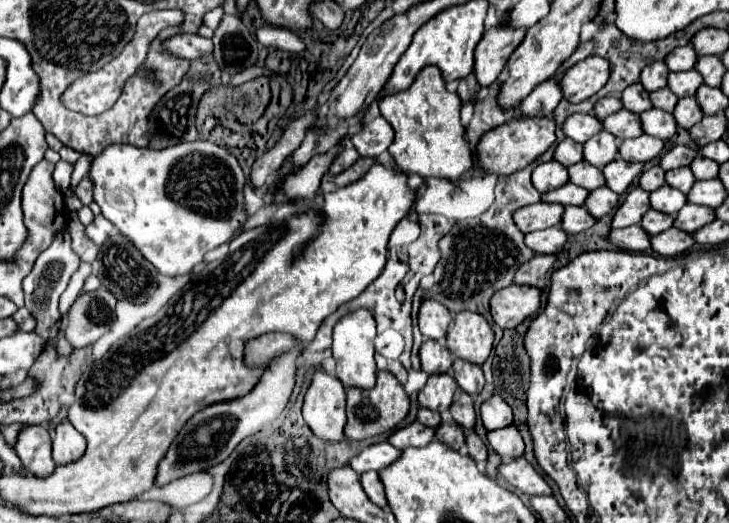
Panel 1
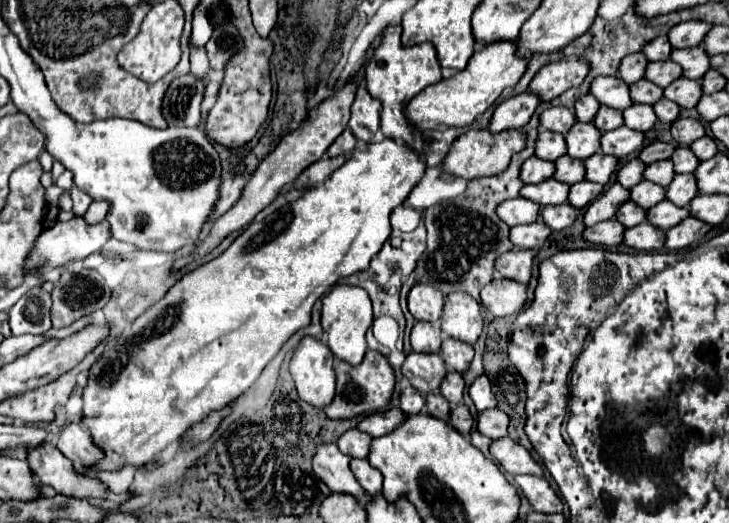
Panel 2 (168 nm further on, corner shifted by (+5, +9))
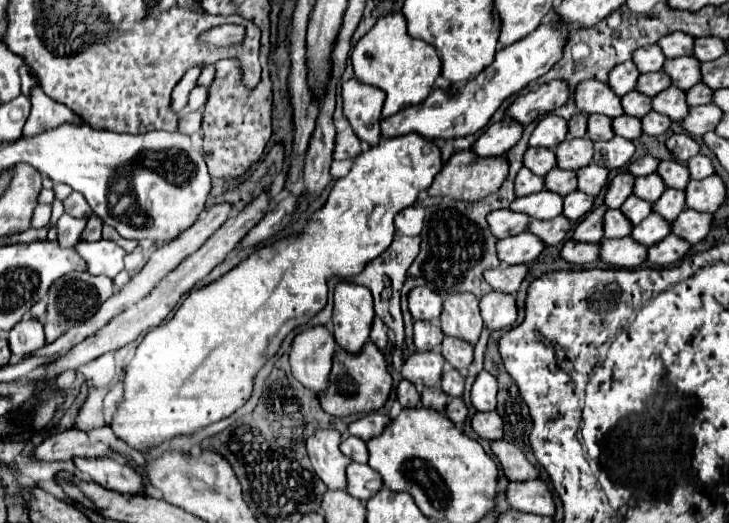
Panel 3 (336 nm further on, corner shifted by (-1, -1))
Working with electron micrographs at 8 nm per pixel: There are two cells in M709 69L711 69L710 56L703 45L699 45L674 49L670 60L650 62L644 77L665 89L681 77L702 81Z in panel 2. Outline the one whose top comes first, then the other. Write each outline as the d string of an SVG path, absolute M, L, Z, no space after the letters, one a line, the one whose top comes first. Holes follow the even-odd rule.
M703 45L692 48L674 49L671 60L683 68L683 77L702 81L703 76L711 69L710 56Z
M671 59L650 62L647 65L644 77L665 89L669 84L683 77L683 68L680 68L679 64L676 64L676 62L673 62Z

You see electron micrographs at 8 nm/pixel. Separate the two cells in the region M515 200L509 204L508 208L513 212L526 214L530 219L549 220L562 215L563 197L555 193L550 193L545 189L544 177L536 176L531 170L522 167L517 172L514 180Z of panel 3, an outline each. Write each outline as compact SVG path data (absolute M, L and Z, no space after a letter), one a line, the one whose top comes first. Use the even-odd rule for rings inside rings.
M525 167L519 169L514 180L516 197L528 196L528 194L541 192L543 189L545 189L544 177L536 176Z
M547 189L528 196L515 197L508 208L526 214L530 219L549 220L562 215L563 197Z

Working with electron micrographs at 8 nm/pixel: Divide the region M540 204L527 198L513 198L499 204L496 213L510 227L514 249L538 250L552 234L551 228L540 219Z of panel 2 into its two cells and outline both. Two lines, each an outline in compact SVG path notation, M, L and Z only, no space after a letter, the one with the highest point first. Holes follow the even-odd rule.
M520 195L518 198L505 200L499 204L496 213L499 218L505 221L505 224L512 227L537 222L540 220L541 208L540 204L522 198Z
M543 219L510 227L510 240L514 244L514 249L535 249L538 250L552 234L551 228L543 223Z

